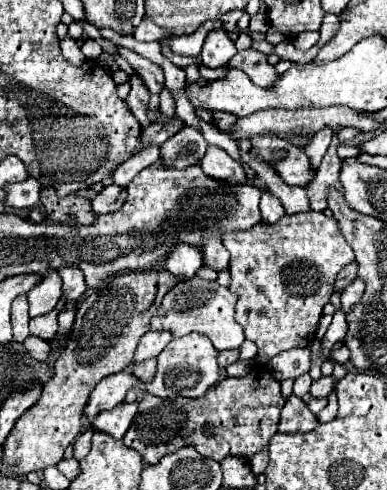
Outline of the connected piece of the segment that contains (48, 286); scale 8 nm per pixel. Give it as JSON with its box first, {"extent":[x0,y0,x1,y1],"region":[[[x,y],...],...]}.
{"extent":[27,269,61,317],"region":[[[49,269],[47,275],[41,279],[41,283],[27,293],[27,303],[29,303],[29,315],[37,317],[43,313],[49,313],[55,309],[59,297],[61,297],[61,277],[55,269]]]}

